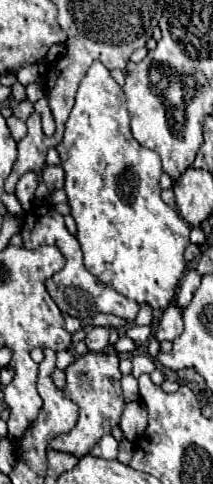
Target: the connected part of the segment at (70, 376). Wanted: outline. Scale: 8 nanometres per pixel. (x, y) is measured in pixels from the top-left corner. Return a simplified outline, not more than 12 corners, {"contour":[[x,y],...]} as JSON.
{"contour":[[87,352],[67,370],[79,406],[51,448],[85,456],[125,408],[117,354]]}

